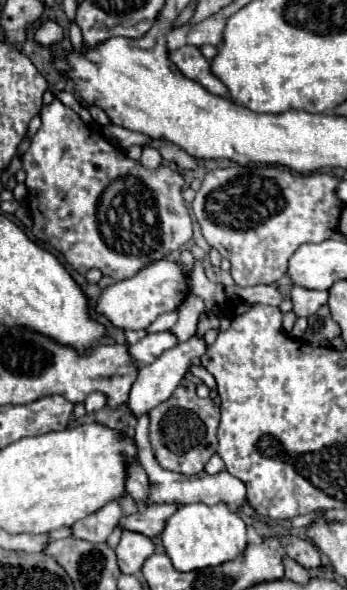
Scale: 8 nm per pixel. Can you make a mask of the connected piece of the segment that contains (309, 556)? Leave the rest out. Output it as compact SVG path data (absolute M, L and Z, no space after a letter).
M290 535L288 541L284 543L284 553L288 557L292 557L294 561L298 561L302 567L310 569L310 567L318 567L320 565L320 555L316 551L316 547L306 541L306 539L300 539L296 535Z

